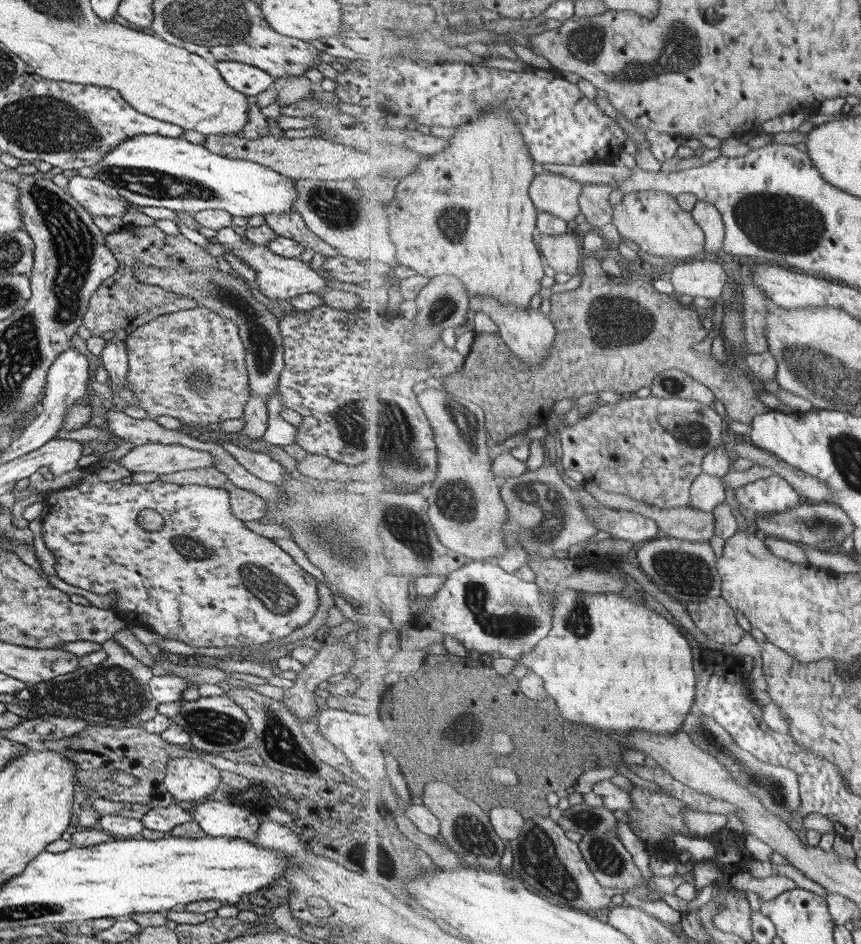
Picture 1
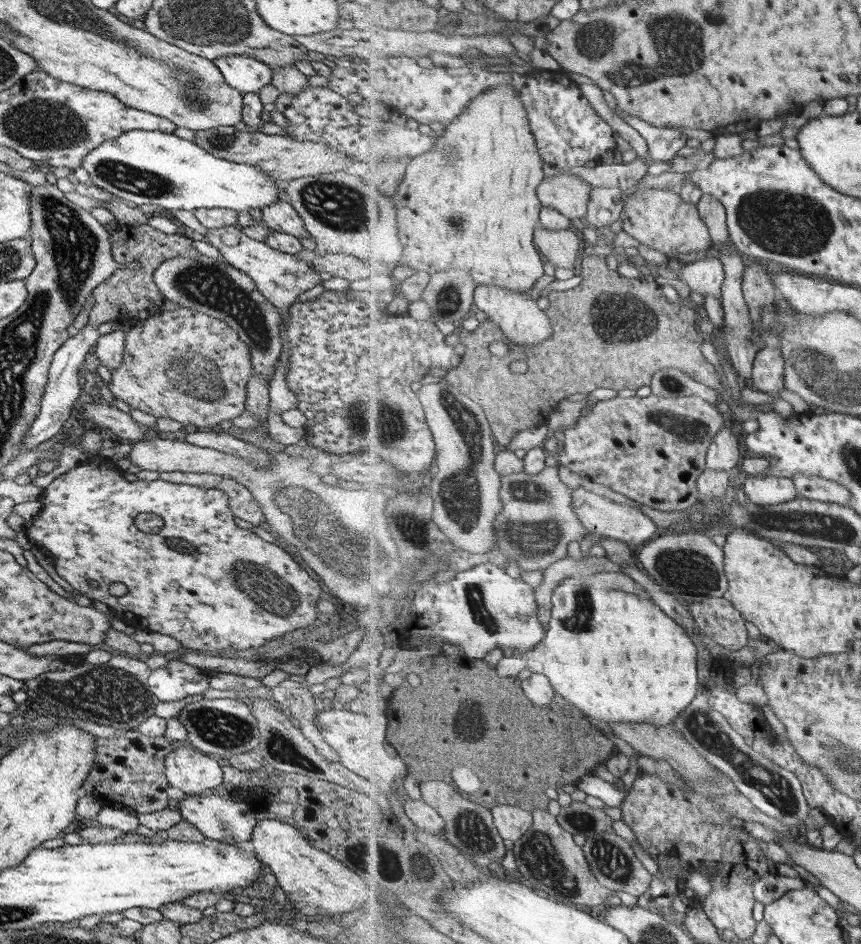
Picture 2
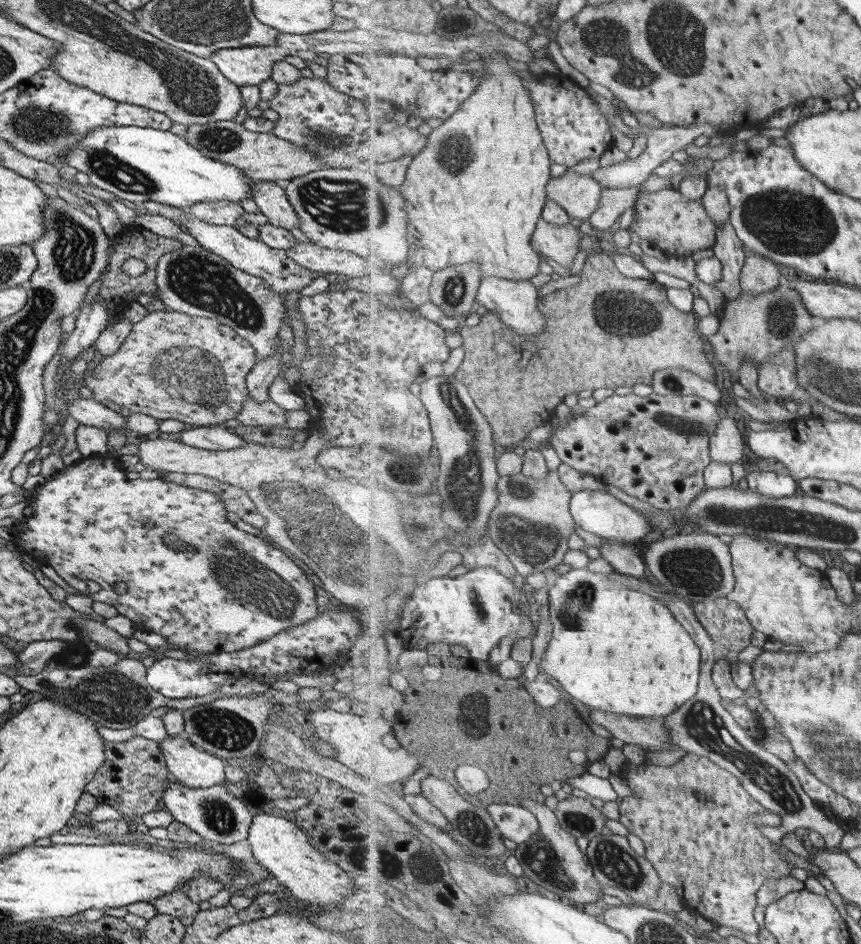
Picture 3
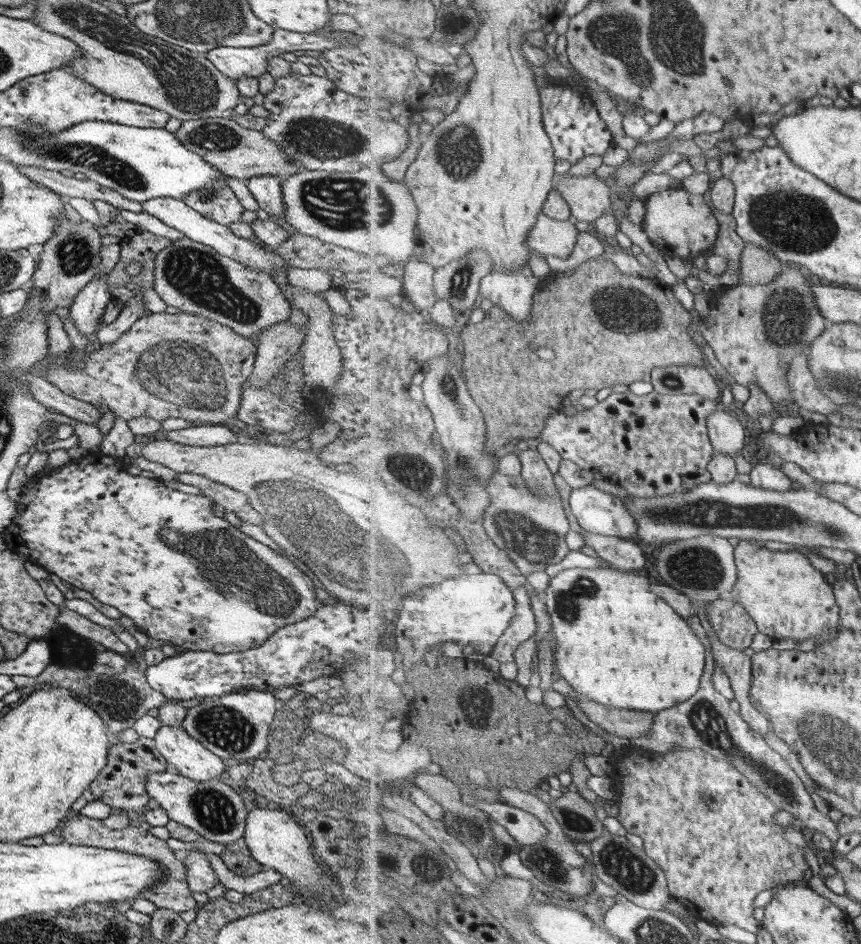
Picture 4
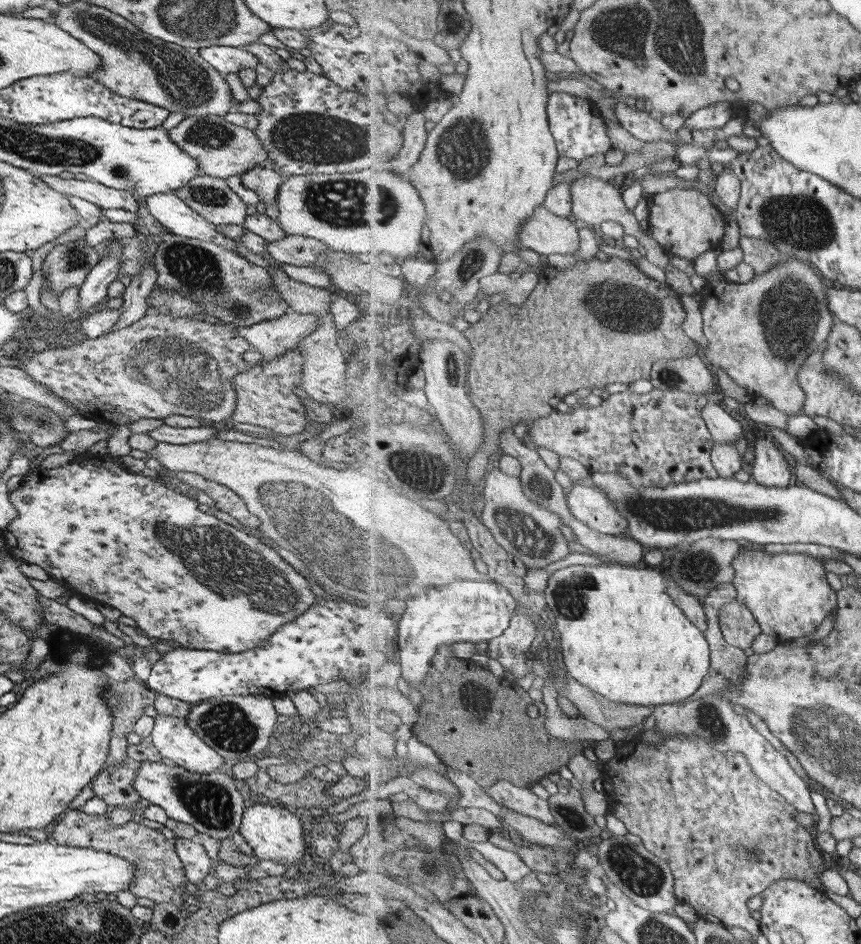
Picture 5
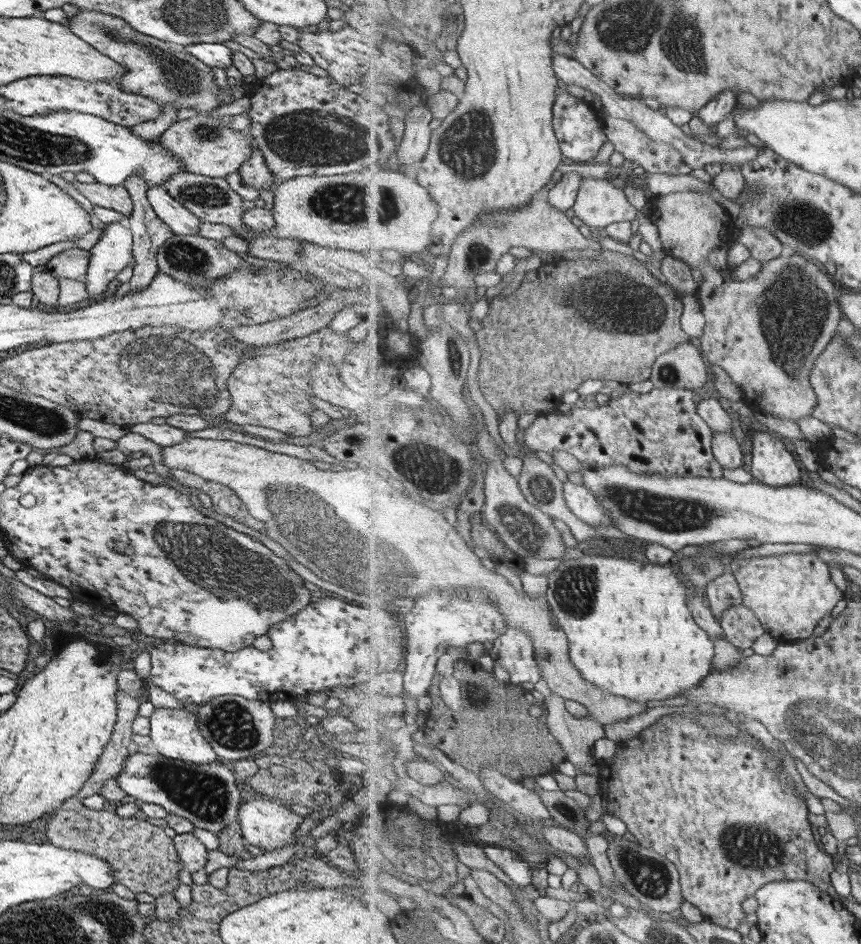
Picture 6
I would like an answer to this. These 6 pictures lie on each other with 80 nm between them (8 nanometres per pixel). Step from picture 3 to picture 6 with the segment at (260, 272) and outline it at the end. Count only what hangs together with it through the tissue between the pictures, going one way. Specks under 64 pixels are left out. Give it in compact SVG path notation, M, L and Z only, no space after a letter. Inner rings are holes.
M163 186L146 187L146 199L152 206L155 216L171 230L173 235L197 235L201 224L197 216L193 216L184 206L175 202Z

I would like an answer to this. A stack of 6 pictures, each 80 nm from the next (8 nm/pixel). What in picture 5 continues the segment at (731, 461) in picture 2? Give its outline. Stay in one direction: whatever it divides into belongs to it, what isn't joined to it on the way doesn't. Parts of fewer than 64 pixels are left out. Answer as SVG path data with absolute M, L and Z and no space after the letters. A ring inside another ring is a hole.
M717 402L707 403L703 409L703 416L717 443L733 443L744 434L741 422L735 420L730 411L721 408Z

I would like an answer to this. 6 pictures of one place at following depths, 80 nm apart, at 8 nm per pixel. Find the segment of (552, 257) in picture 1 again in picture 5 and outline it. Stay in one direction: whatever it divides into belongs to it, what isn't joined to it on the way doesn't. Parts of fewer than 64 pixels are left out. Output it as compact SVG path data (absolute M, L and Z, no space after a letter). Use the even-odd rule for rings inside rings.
M543 204L521 226L518 245L537 252L542 258L550 254L572 255L581 244L577 231L569 218L555 216Z

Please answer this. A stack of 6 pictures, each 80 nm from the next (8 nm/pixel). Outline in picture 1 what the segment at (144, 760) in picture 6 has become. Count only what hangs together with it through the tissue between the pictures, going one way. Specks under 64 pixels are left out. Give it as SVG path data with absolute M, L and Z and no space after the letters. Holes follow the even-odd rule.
M206 799L191 806L192 821L209 837L229 837L251 842L256 835L257 818L241 805Z

